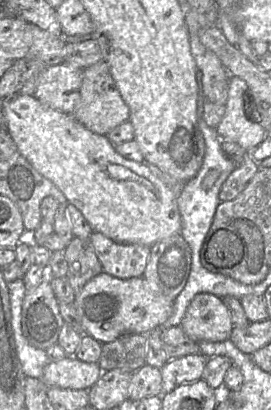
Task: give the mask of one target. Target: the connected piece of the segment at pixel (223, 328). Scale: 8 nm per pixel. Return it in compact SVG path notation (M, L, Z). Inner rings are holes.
M199 293L187 307L180 327L195 342L221 342L229 340L233 324L222 298Z

